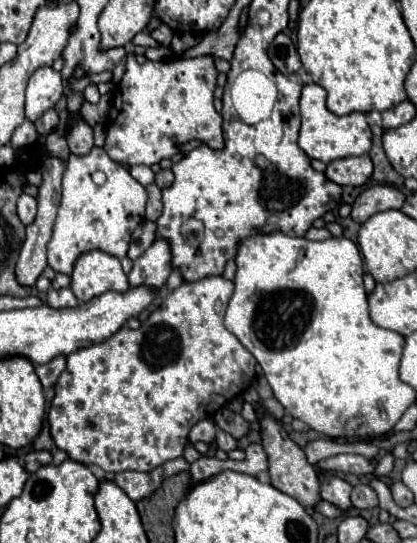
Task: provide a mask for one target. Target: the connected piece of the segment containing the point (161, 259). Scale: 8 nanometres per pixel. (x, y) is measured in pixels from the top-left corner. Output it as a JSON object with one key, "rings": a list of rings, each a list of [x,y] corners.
{"rings":[[[155,239],[153,245],[133,261],[129,285],[163,287],[171,273],[171,245],[167,239]]]}

